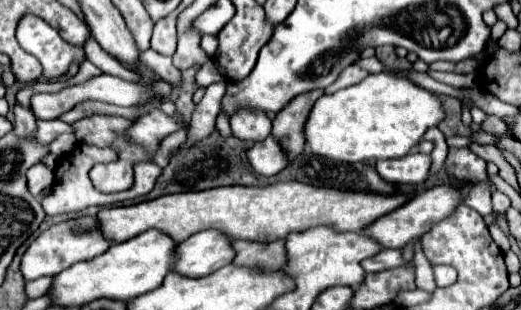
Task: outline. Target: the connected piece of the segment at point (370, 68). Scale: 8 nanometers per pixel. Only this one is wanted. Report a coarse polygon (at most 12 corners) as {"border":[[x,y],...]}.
{"border":[[376,57],[358,59],[358,65],[368,73],[386,69]]}

